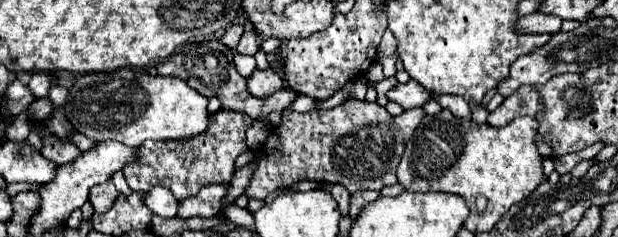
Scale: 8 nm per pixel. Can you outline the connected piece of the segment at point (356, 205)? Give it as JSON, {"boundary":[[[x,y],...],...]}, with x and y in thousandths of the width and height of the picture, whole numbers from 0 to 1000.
{"boundary":[[[578,810],[578,819],[568,819],[568,869],[565,869],[565,920],[574,928],[584,895],[587,869],[600,861],[604,844],[610,844],[617,819],[613,810]]]}

